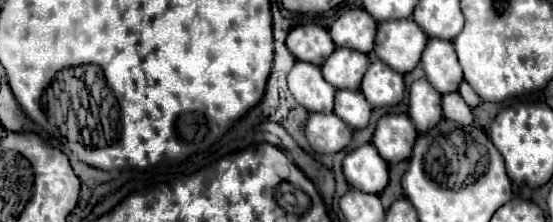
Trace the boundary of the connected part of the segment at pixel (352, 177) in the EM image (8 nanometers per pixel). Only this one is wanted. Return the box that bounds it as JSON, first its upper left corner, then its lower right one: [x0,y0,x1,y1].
[343,144,389,194]

